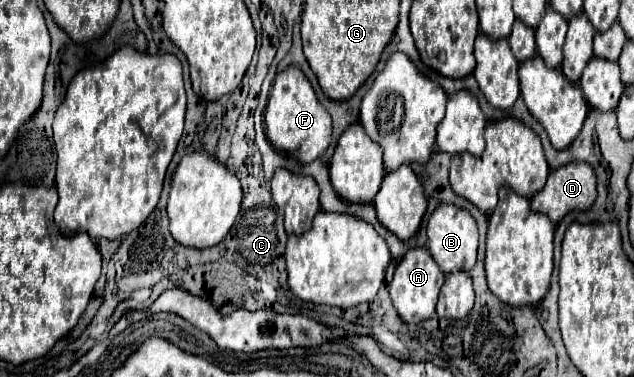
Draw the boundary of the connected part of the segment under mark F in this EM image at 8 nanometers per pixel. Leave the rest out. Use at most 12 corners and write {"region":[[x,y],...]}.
{"region":[[291,65],[269,91],[265,133],[307,165],[331,143],[331,115]]}

